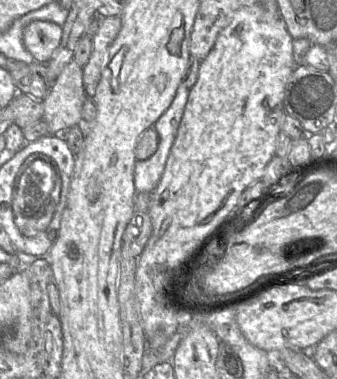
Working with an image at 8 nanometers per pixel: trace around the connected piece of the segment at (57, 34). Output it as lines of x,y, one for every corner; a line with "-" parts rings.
33,21
23,30
24,47
36,62
47,64
62,38
62,27
50,21

